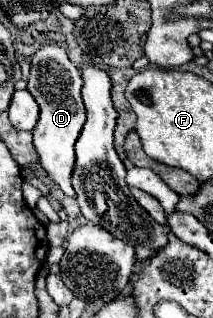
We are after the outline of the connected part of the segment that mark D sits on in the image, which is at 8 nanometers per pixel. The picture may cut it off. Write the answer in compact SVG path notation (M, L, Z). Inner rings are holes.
M47 45L31 57L31 75L27 91L39 103L39 123L33 129L33 147L39 155L39 165L55 181L65 195L75 197L71 184L75 141L85 123L85 107L81 101L83 77L81 71L69 61L67 53L59 45Z

